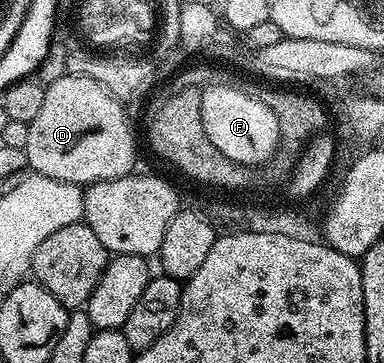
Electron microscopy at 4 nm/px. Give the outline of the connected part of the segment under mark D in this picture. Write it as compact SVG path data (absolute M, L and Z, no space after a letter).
M65 74L47 86L41 111L29 122L28 166L49 179L80 187L128 176L136 168L135 137L123 109L92 77Z

